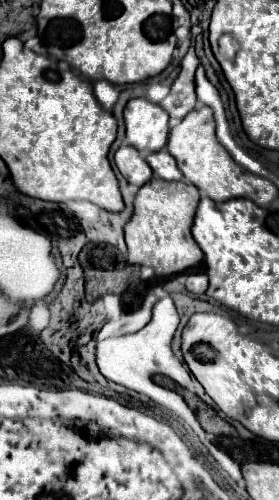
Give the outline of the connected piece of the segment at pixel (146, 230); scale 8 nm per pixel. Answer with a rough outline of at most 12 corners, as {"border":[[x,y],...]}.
{"border":[[149,180],[125,226],[129,262],[171,278],[203,256],[201,192]]}

